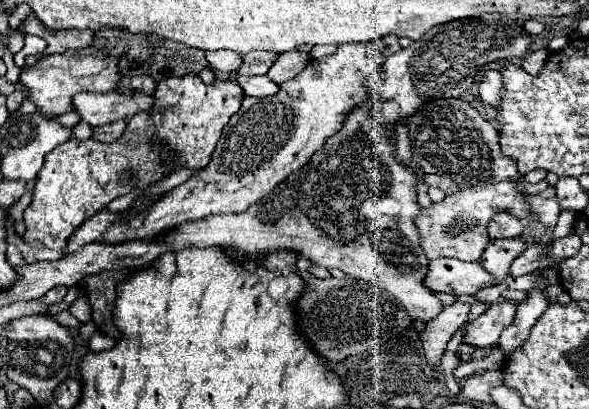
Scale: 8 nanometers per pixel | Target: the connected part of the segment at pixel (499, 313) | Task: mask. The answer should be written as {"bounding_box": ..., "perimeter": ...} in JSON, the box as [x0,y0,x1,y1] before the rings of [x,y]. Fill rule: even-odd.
{"bounding_box":[463,303,517,349],"perimeter":[[[493,303],[483,315],[473,319],[463,329],[463,343],[477,349],[487,349],[499,341],[501,331],[511,325],[517,303]]]}

